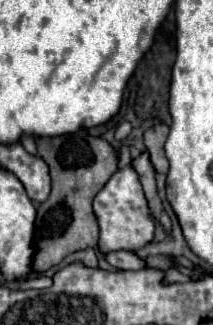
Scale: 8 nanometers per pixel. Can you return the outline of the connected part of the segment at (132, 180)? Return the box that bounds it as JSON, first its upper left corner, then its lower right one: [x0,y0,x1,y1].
[94,166,154,254]

